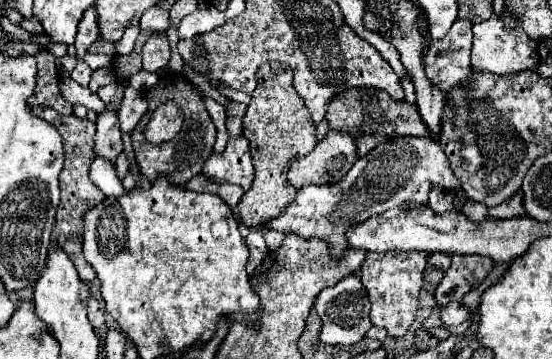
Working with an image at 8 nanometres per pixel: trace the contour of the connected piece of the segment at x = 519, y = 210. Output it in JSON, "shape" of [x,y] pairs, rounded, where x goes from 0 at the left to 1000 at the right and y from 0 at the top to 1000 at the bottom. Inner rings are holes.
{"shape":[[[937,532],[908,577],[882,588],[882,610],[926,610],[926,604],[947,604],[947,599],[955,599],[955,588],[947,577],[947,532]]]}

